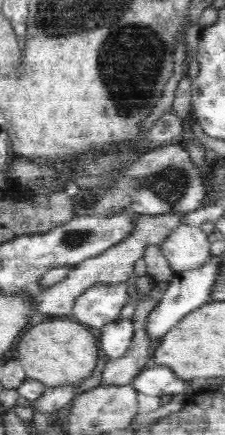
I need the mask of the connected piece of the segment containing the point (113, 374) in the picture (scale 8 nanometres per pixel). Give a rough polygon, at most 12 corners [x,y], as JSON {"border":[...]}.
{"border":[[146,330],[134,331],[128,351],[105,363],[99,385],[132,384],[152,347]]}

